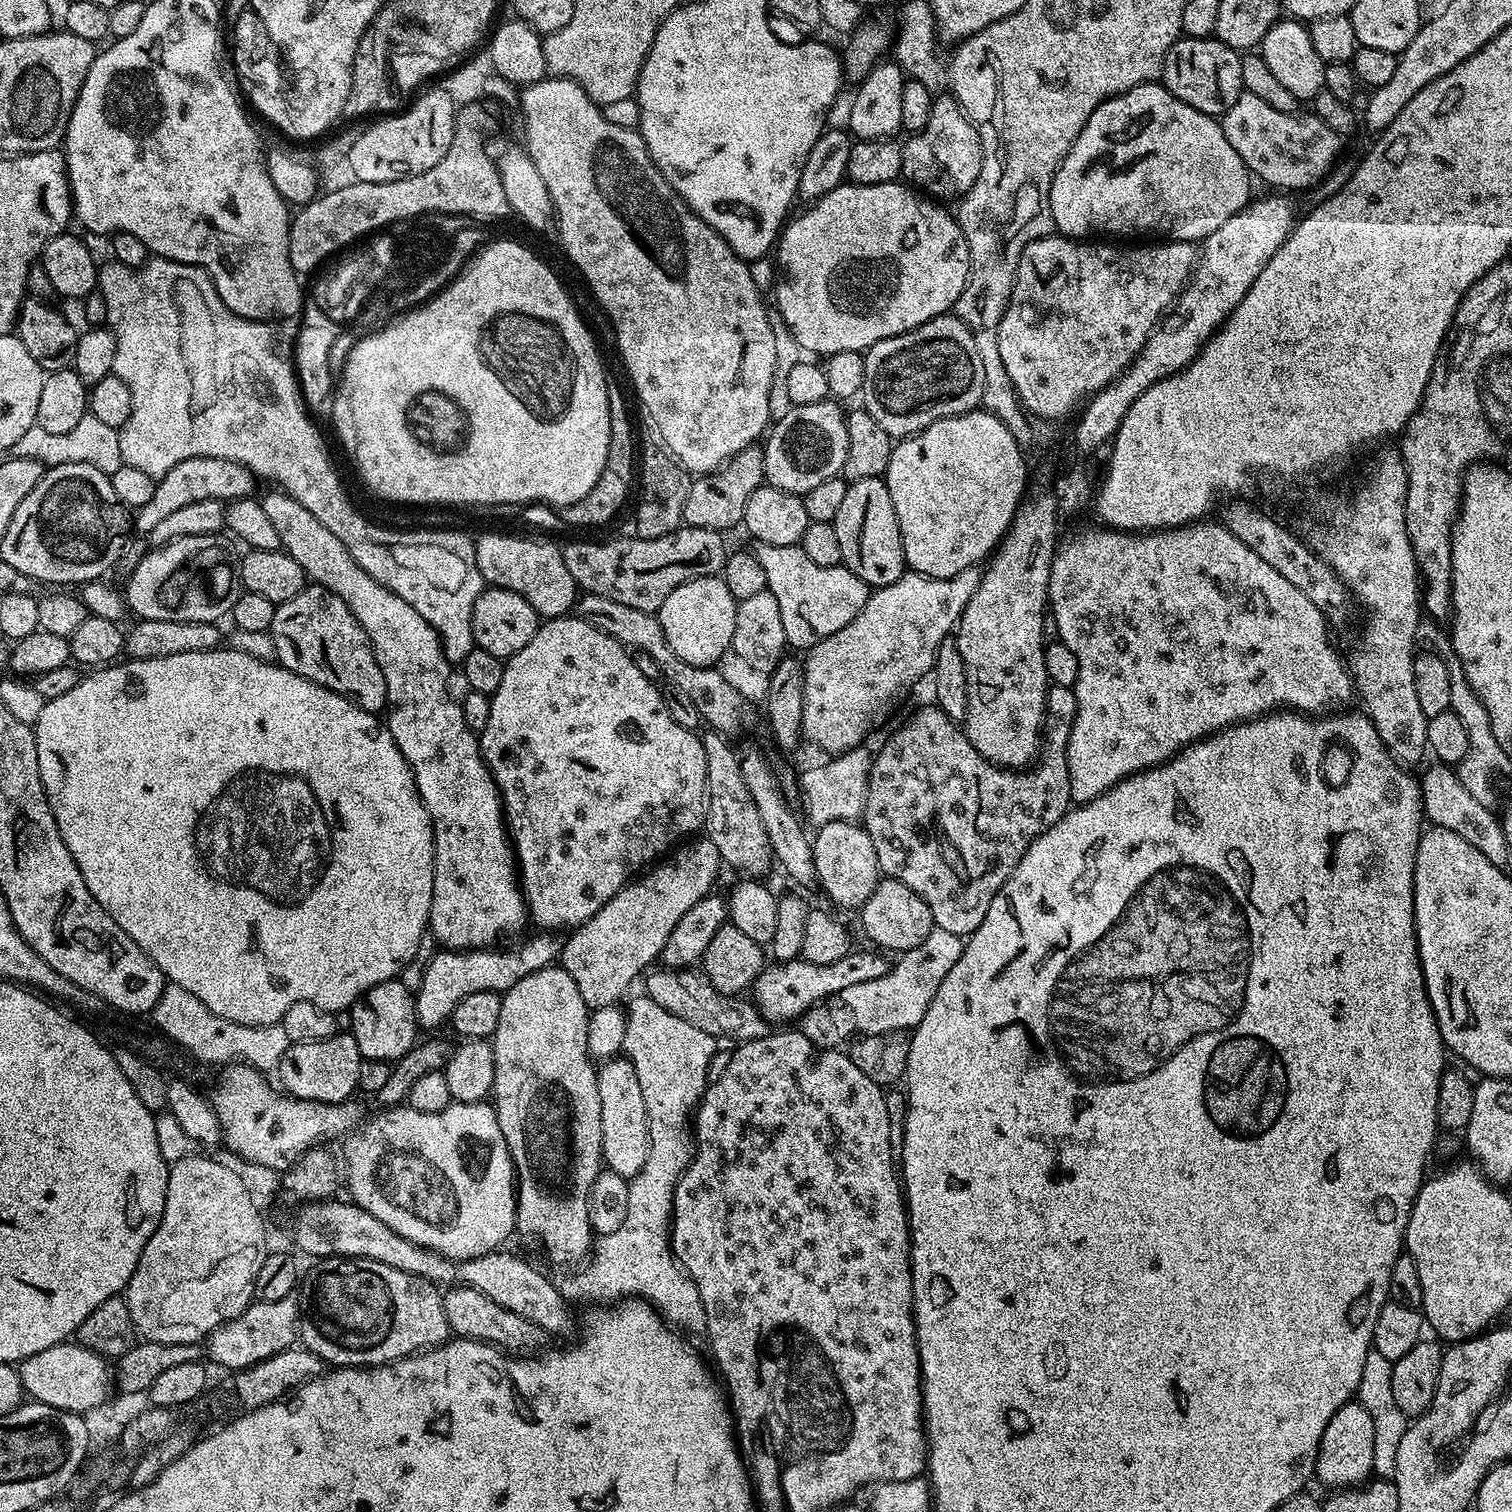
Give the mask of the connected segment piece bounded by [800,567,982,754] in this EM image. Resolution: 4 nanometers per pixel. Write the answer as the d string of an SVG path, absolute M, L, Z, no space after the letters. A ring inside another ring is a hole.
M979 567L967 568L950 578L930 578L920 572L905 570L898 582L875 589L869 595L862 610L842 630L822 638L814 647L807 649L803 657L804 705L802 706L803 739L817 744L826 754L844 753L865 743L864 735L876 724L876 719L924 675L933 671L936 651L942 642L953 635L960 623L966 602L974 598L982 575Z

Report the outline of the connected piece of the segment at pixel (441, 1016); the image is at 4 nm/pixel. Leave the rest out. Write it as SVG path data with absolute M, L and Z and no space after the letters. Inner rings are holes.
M540 930L535 933L516 952L516 964L508 960L504 964L504 956L497 950L477 948L475 950L440 950L429 964L423 965L420 973L420 986L415 989L416 1022L421 1029L436 1028L452 1015L454 1006L462 1002L470 994L479 992L509 992L526 974L534 974L543 968L553 967L560 959L560 951L564 949L564 940L555 931Z

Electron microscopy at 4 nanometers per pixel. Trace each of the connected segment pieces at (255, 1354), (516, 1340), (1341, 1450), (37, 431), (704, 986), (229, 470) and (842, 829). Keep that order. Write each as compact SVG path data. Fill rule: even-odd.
M287 1296L278 1302L256 1300L249 1304L238 1318L212 1331L206 1341L207 1359L220 1368L239 1370L261 1364L266 1358L293 1347L298 1340L298 1304L294 1301L292 1296Z
M452 1286L443 1293L443 1297L446 1322L457 1337L481 1340L517 1358L531 1357L545 1347L546 1333L537 1324L522 1318L522 1314L514 1314L514 1310L506 1310L506 1306L498 1306L498 1302L494 1302L494 1298L486 1298L482 1290Z
M1358 1402L1343 1404L1334 1418L1326 1422L1326 1430L1322 1430L1315 1479L1329 1484L1332 1490L1360 1486L1373 1475L1372 1467L1377 1467L1377 1464L1374 1458L1374 1418L1370 1418L1370 1410Z
M89 412L85 413L82 420L65 434L51 434L42 427L31 426L11 447L9 455L16 458L34 458L48 468L70 462L82 462L102 470L109 476L123 464L117 429L103 424Z
M658 968L652 971L645 975L645 978L647 977L645 995L668 1013L690 1022L717 1040L726 1037L744 1043L766 1037L772 1031L771 1023L764 1019L753 1001L722 995L720 991L715 990L703 973L690 968L679 970Z
M186 458L157 479L150 502L135 509L134 528L137 528L140 534L147 534L154 530L154 526L158 526L158 522L162 522L162 518L174 514L174 510L182 510L182 506L188 506L195 500L243 500L255 493L252 491L255 490L256 484L258 485L257 477L252 475L249 468L238 462L230 462L224 458Z
M851 820L826 822L815 829L811 842L818 888L821 888L838 907L859 910L866 898L874 894L882 879L878 854L874 854L874 842L870 842L868 831Z

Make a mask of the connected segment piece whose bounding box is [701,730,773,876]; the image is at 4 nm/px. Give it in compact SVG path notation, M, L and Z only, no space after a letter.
M715 730L705 733L701 735L701 740L706 753L707 772L706 838L717 847L721 861L727 867L730 865L748 876L760 876L770 864L772 866L773 854L756 804L742 779L739 755L728 744L729 739L723 733Z

